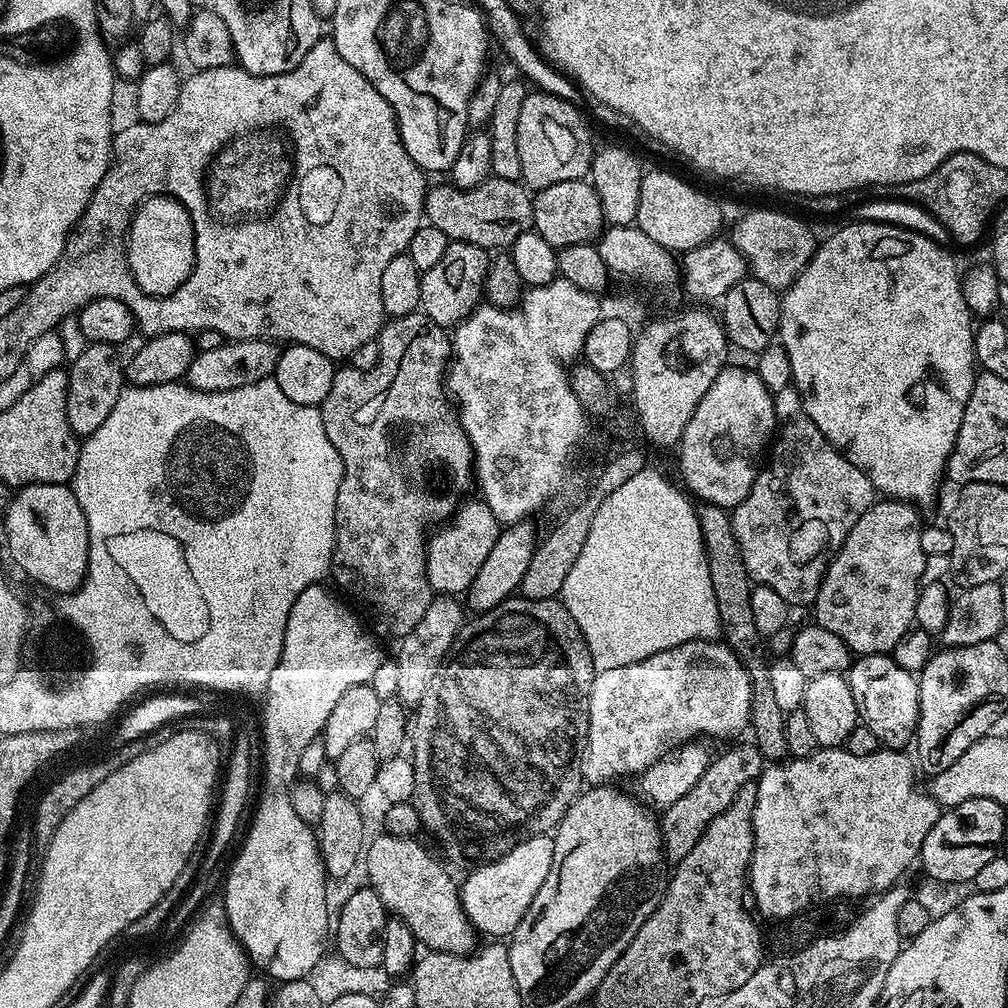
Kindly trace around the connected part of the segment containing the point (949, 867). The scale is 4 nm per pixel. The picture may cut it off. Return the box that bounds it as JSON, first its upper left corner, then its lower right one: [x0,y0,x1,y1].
[918,798,1005,885]

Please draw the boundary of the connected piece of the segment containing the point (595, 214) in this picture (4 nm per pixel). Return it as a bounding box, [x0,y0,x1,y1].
[532,179,606,250]

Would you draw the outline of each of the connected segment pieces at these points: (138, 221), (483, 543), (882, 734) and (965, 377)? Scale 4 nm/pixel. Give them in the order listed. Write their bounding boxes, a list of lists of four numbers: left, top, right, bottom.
[[125,196,196,297],[426,499,502,593],[847,654,920,750],[778,223,978,506]]

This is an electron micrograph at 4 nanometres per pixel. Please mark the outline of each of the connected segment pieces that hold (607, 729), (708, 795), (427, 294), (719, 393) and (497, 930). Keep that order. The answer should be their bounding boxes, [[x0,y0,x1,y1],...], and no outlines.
[[580,640,751,786],[660,742,763,864],[419,242,489,330],[678,366,776,509],[459,834,554,938]]

